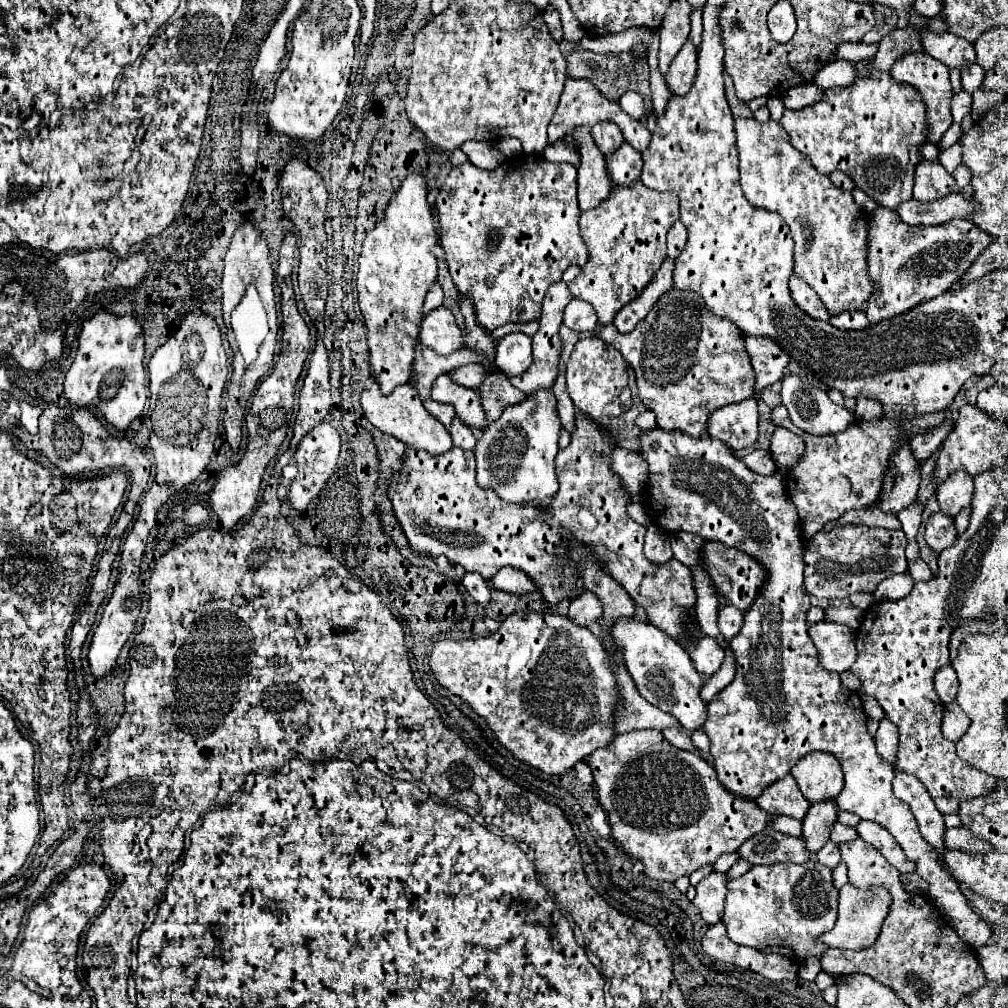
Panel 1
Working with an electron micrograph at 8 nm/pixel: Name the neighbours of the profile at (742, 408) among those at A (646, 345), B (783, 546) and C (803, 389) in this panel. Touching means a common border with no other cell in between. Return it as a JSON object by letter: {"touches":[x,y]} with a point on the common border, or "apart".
{"A":{"touches":[723,405]},"B":{"touches":[721,441]},"C":"apart"}

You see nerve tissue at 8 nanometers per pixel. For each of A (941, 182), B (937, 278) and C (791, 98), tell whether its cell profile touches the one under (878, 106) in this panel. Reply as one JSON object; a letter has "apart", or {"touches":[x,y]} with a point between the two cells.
{"A":{"touches":[913,178]},"B":{"touches":[886,207]},"C":{"touches":[808,105]}}

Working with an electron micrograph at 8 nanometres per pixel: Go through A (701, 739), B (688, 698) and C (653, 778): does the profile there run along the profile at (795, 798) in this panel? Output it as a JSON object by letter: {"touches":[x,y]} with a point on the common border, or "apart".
{"A":"apart","B":"apart","C":{"touches":[762,809]}}

